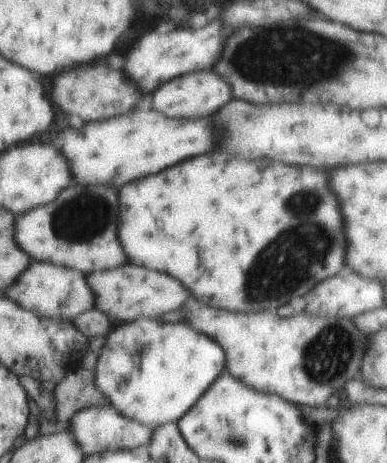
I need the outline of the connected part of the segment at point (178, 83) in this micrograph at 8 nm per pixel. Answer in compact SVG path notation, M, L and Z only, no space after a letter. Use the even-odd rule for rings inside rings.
M199 71L199 73L189 73L183 77L177 77L175 81L169 81L167 85L161 85L157 93L153 93L153 107L165 113L167 117L177 117L177 119L199 119L199 117L209 117L217 109L221 109L227 101L231 101L231 87L225 79L221 79L213 71Z

